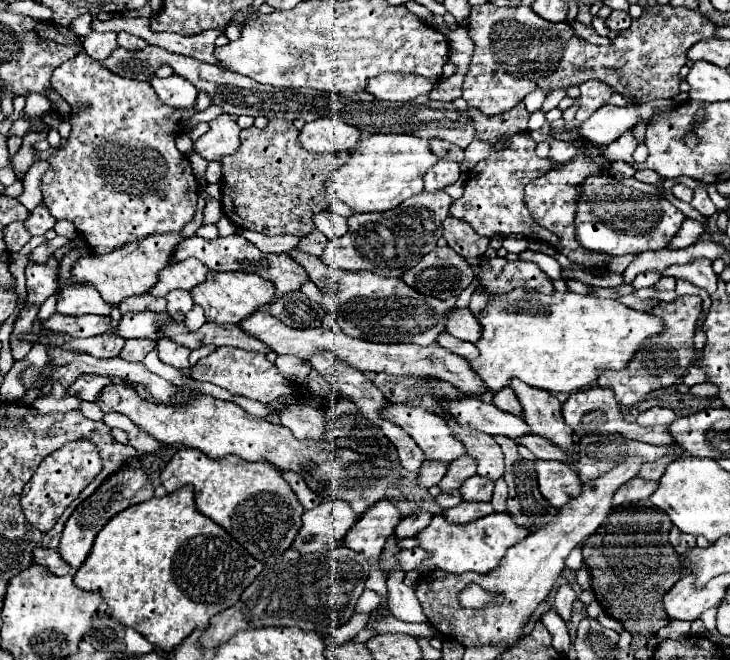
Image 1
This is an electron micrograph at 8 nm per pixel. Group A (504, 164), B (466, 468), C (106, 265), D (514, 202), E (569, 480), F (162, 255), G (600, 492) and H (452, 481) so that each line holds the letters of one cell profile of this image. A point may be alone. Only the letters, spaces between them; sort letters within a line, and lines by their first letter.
A D
B H
C F
E
G

